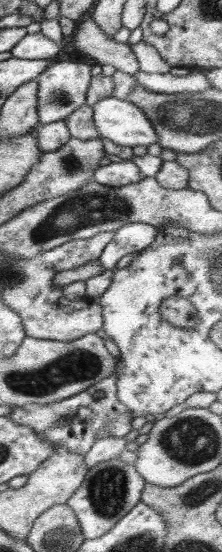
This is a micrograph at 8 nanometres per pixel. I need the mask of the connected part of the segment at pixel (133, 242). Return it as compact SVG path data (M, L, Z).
M128 223L114 233L99 257L102 269L115 270L116 263L124 257L146 249L156 239L156 228L147 223Z

